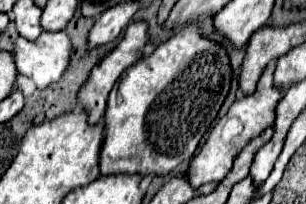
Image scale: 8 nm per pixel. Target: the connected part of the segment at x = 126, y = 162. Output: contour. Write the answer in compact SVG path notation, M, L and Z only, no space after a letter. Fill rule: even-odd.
M188 23L184 25L176 35L172 35L168 41L160 43L148 57L136 61L134 65L130 65L126 69L126 73L120 77L120 81L116 83L116 87L112 89L110 93L110 99L108 99L108 107L106 107L106 113L104 113L104 119L102 123L106 125L106 137L104 137L104 143L102 143L102 151L100 151L100 173L102 175L112 175L112 173L140 173L140 175L166 175L170 171L174 171L182 161L188 161L192 159L200 139L204 137L204 133L208 131L208 127L212 125L212 121L216 119L228 91L230 91L230 85L232 85L232 67L230 67L230 57L226 53L226 49L216 43L216 41L210 41L206 37L200 35L198 31L198 23Z

